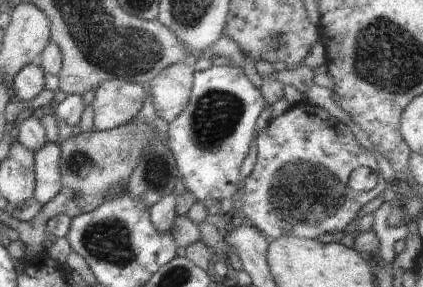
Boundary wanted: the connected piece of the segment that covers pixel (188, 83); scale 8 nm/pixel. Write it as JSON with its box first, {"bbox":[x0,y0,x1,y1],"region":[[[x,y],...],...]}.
{"bbox":[149,63,194,124],"region":[[[184,63],[164,68],[151,82],[149,94],[156,114],[168,124],[187,106],[194,83],[192,64]]]}

